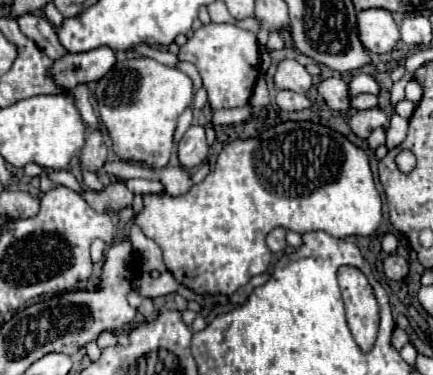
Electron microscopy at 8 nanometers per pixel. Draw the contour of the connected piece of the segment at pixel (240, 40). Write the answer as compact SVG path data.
M211 22L195 30L193 38L181 46L179 60L187 60L197 66L213 110L243 106L249 102L259 76L259 44L253 32L237 28L233 24Z

